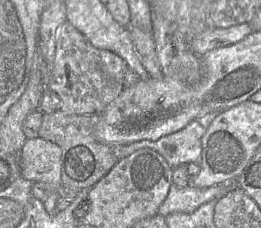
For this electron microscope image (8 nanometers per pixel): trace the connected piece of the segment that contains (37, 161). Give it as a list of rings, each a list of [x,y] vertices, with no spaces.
[[[40,137],[26,139],[21,151],[21,177],[59,188],[61,183],[61,149]]]

